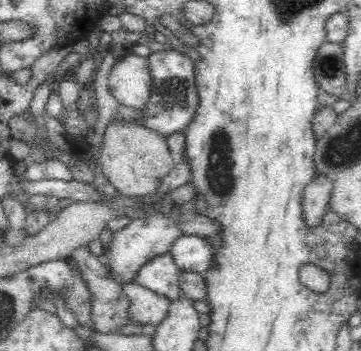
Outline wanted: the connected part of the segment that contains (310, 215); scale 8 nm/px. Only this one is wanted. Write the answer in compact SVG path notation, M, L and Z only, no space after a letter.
M317 174L303 190L302 212L308 226L320 224L324 212L329 208L333 187L333 176Z

